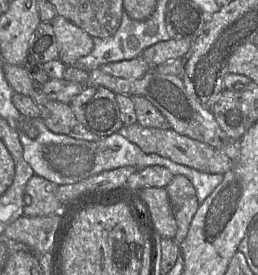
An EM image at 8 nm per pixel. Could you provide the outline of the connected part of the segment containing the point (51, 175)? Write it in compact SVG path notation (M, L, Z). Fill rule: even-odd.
M40 118L32 119L30 122L37 127L39 133L36 138L32 139L19 129L19 139L23 146L24 159L32 167L36 175L59 186L74 184L101 172L124 166L132 166L137 170L149 166L162 166L167 168L174 176L185 176L192 183L196 191L197 200L199 204L201 204L223 180L222 174L201 172L177 164L160 155L147 154L137 145L126 139L120 131L98 141L86 141L75 139L64 134L53 133L46 127Z

